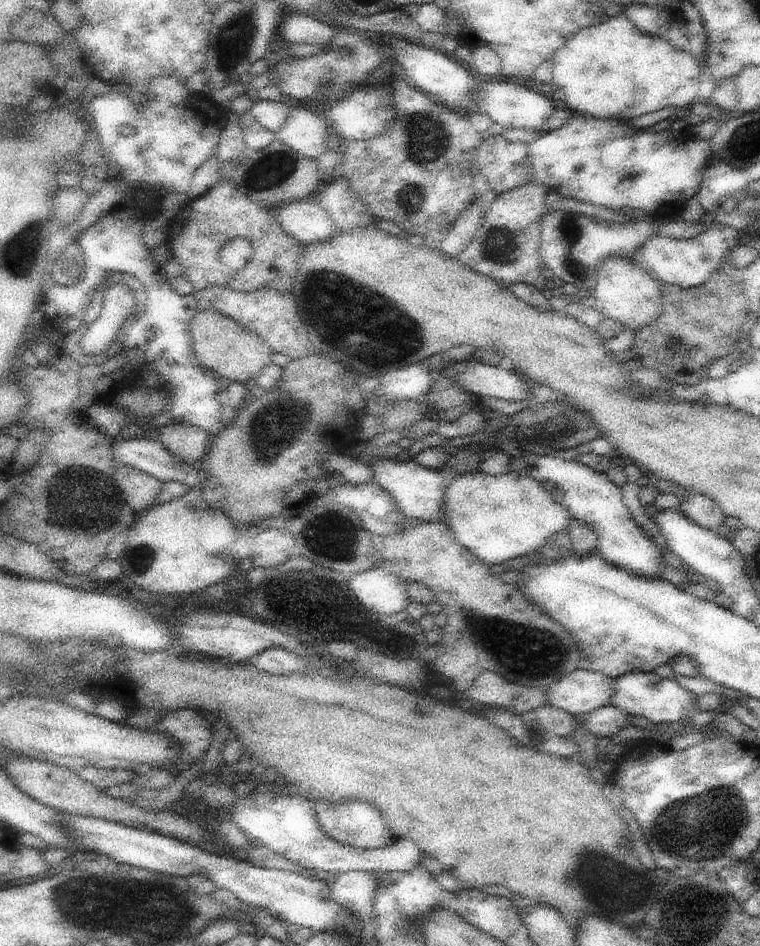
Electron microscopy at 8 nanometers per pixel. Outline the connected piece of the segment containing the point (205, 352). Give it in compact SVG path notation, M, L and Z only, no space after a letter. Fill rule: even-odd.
M198 309L189 325L191 342L198 361L218 376L244 385L255 379L272 363L274 353L260 336L213 309Z

